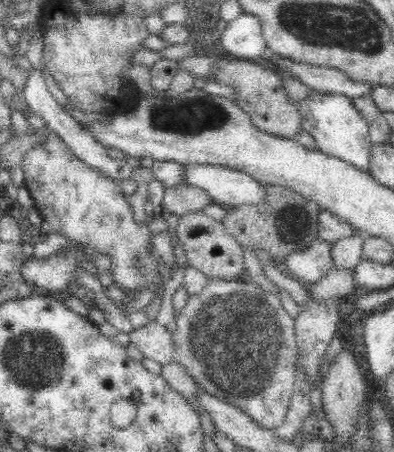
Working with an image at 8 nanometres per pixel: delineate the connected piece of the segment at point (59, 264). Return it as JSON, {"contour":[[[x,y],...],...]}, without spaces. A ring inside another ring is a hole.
{"contour":[[[56,134],[43,146],[25,153],[18,165],[24,172],[24,186],[43,220],[72,243],[49,257],[26,260],[19,272],[22,282],[32,284],[37,292],[56,294],[72,283],[78,284],[78,273],[85,270],[88,262],[108,257],[113,285],[125,295],[135,297],[144,289],[164,293],[162,270],[166,270],[166,265],[152,243],[154,232],[148,222],[138,223],[134,219],[119,181],[82,161]]]}

